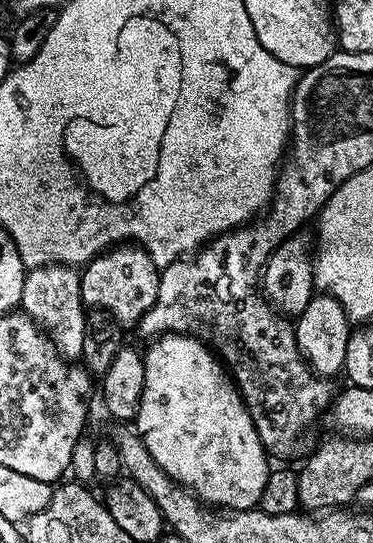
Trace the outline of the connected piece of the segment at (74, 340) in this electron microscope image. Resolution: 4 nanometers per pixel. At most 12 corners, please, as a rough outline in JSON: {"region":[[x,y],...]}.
{"region":[[73,266],[27,270],[21,310],[68,360],[88,311]]}

